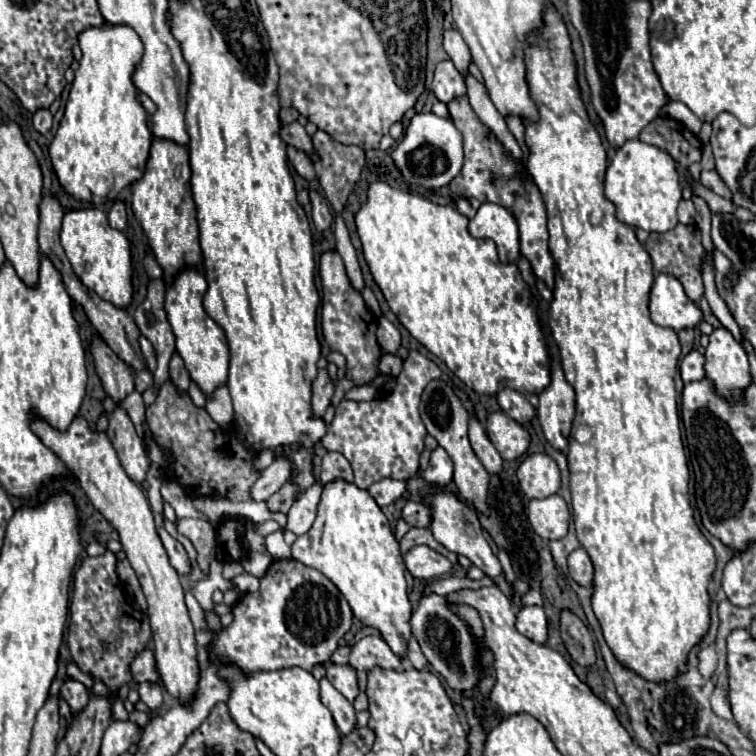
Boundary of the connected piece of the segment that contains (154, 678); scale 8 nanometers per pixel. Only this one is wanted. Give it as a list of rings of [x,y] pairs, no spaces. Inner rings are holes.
[[[146,646],[142,652],[136,654],[136,658],[130,664],[130,672],[132,672],[134,682],[138,682],[138,684],[140,682],[154,682],[154,684],[162,686],[158,668],[156,668],[156,660],[152,654],[152,646]]]

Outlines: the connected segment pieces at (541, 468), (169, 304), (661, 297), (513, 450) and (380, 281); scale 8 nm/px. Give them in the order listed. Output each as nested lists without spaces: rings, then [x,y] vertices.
[[[532,454],[518,468],[522,492],[532,500],[554,496],[560,488],[560,470],[548,454]]]
[[[186,270],[176,276],[172,286],[166,290],[166,314],[168,322],[176,336],[176,352],[182,356],[184,366],[190,374],[190,380],[198,384],[206,398],[210,398],[220,386],[228,382],[230,368],[230,346],[224,336],[224,330],[204,312],[204,294],[208,290],[208,282],[202,272]]]
[[[658,274],[650,290],[650,316],[658,326],[678,330],[694,328],[702,320],[700,308],[688,300],[682,284],[672,274]]]
[[[492,412],[486,418],[486,434],[504,460],[520,458],[530,446],[530,434],[504,412]]]
[[[374,182],[368,188],[368,196],[366,202],[360,206],[360,210],[356,212],[356,228],[358,228],[358,236],[362,240],[364,246],[364,260],[372,272],[374,282],[378,284],[378,288],[382,290],[390,310],[398,316],[400,324],[420,342],[424,344],[434,356],[438,356],[440,360],[444,360],[444,364],[474,392],[478,394],[496,394],[498,390],[502,390],[504,386],[518,390],[518,392],[540,392],[540,388],[544,388],[544,384],[548,384],[548,352],[544,352],[544,336],[540,336],[540,320],[536,320],[536,300],[532,300],[532,292],[528,290],[528,286],[522,286],[522,276],[516,268],[516,264],[502,264],[498,260],[496,254],[496,244],[492,240],[478,240],[472,238],[468,232],[468,218],[464,214],[460,214],[456,208],[451,205],[434,204],[428,198],[422,198],[418,194],[410,194],[398,188],[392,188],[386,182]]]

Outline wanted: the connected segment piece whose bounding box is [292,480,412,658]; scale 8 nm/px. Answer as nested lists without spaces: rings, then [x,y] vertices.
[[[340,480],[324,486],[318,516],[312,528],[292,544],[292,558],[320,570],[334,582],[348,600],[354,616],[364,626],[376,628],[396,656],[406,658],[412,636],[412,604],[404,580],[406,568],[400,544],[394,538],[386,516],[366,490]]]

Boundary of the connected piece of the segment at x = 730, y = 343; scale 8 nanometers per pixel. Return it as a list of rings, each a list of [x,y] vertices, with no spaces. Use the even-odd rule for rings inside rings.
[[[718,328],[710,334],[710,344],[704,356],[706,378],[712,382],[714,392],[732,404],[738,404],[752,384],[744,348],[732,340],[732,334],[726,328]]]

